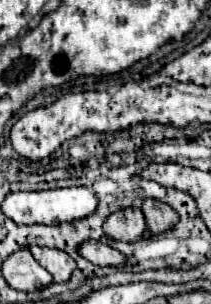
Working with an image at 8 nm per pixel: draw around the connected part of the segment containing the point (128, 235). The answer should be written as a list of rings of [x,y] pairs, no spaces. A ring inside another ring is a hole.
[[[125,208],[111,214],[103,226],[105,234],[113,240],[137,242],[145,232],[145,216],[139,208]]]

